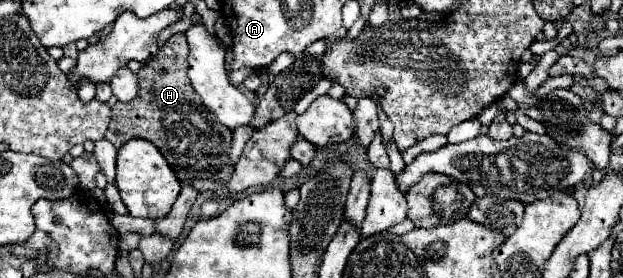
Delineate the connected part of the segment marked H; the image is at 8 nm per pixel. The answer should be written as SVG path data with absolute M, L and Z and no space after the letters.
M175 33L155 57L149 59L149 65L141 67L139 77L139 97L131 103L115 103L111 107L113 117L105 139L119 149L131 139L151 141L173 167L181 183L189 183L197 177L219 179L225 171L229 177L229 149L233 131L227 129L217 117L205 109L201 97L189 83L187 77L187 53L189 45L185 33Z

